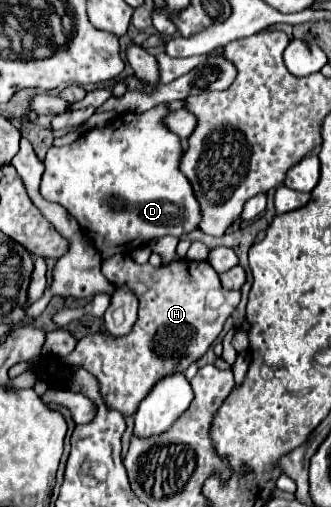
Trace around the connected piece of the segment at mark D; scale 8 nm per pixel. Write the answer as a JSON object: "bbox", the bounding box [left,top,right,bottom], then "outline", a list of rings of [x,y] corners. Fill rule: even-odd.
{"bbox":[41,104,201,260],"outline":[[[159,104],[147,112],[127,112],[121,116],[121,126],[107,126],[99,130],[83,132],[73,144],[55,148],[51,146],[45,156],[45,172],[41,178],[41,194],[47,202],[61,204],[75,220],[79,228],[101,254],[101,260],[107,260],[115,254],[127,254],[139,244],[147,244],[161,236],[185,236],[199,226],[201,210],[193,196],[191,184],[183,178],[179,170],[181,142],[167,130],[161,122],[167,114],[167,106]]]}

